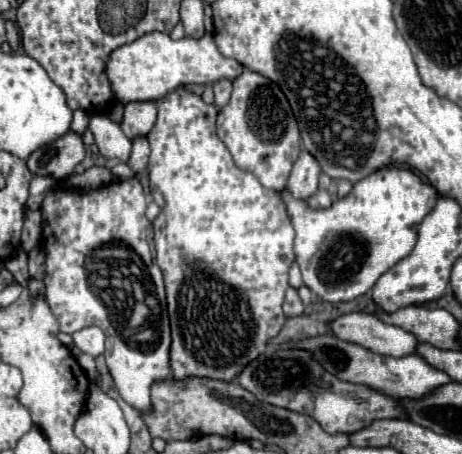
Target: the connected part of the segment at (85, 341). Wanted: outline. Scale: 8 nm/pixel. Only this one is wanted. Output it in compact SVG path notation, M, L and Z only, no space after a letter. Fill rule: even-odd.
M90 326L90 328L84 328L76 334L72 334L72 340L88 356L96 358L96 356L104 354L104 340L106 338L104 338L104 332L96 326Z

